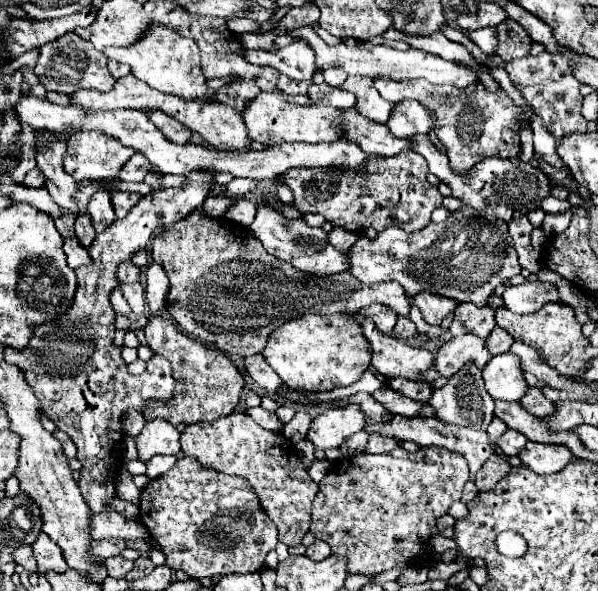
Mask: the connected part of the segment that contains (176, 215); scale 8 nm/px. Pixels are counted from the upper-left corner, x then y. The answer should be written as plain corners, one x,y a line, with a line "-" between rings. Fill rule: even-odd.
195,173
187,177
183,187
161,189
143,195
125,219
117,219
109,229
95,237
93,247
89,249
93,255
93,265
75,269
77,291
71,307
61,317
37,325
27,347
5,347
5,361
25,371
27,383
41,401
43,415
53,419
55,425
65,431
77,447
77,459
81,461
79,489
91,509
89,533
93,539
149,537
143,525
137,525
137,521
127,519
115,507
111,507
111,499
117,497
115,477
123,465
119,463
123,459
125,439
121,427
129,409
145,413
149,401
167,403
175,395
175,377
171,363
165,357
153,355
145,373
131,375
121,357
121,349
113,341
115,311
109,297
119,285
117,267
125,261
131,261
137,251
147,249
147,243
157,227
175,223
177,219
183,219
201,207
211,185
213,175

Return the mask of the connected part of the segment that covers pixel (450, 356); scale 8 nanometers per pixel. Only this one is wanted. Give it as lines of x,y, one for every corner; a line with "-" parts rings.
463,333
439,347
435,355
435,371
443,377
451,377
469,361
475,361
479,367
485,367
489,359
491,357
481,337
473,333

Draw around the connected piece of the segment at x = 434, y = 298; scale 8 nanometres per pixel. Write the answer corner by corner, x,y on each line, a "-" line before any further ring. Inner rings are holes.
421,291
421,293
417,293
413,299
415,299
417,307
421,309
423,319
425,319
429,325
441,325
443,317
455,307
455,301
453,301
453,299
447,299
447,297
429,293
429,291

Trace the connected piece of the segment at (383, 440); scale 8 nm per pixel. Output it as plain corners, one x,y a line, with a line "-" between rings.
375,433
369,437
365,451
378,454
390,453
399,447
400,442
397,438
384,437

